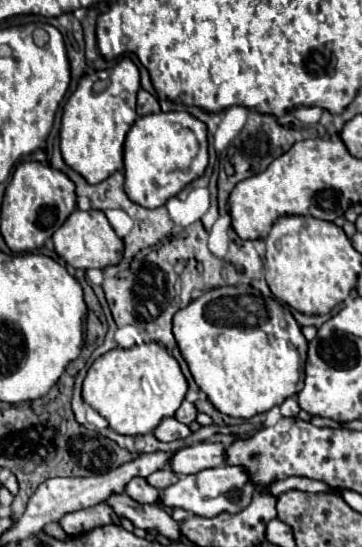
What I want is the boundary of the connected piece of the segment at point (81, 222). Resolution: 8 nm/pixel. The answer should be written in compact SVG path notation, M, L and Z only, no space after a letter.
M75 209L67 221L53 233L53 243L55 243L55 251L57 255L71 267L75 269L105 269L109 265L115 265L117 261L121 261L121 253L123 253L123 241L121 237L117 237L117 233L113 231L113 227L109 225L107 217L103 211L97 209L89 209L89 211L79 211Z

